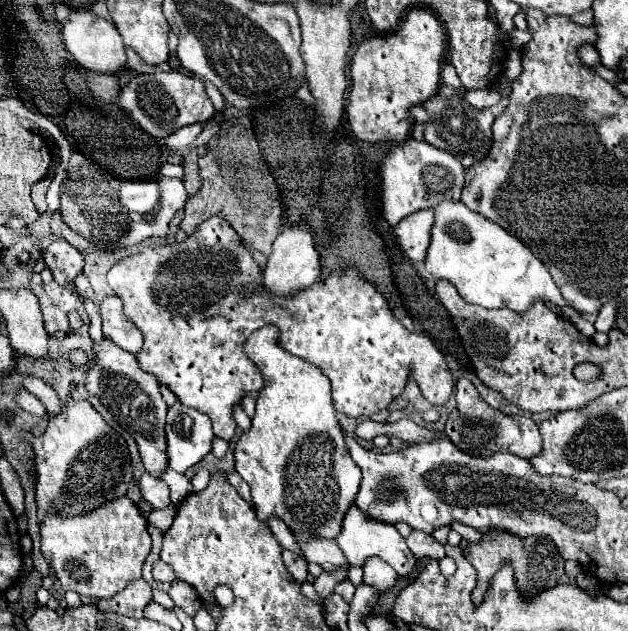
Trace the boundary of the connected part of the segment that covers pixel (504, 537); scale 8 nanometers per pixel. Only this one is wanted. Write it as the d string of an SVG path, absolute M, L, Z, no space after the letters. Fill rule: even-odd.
M496 534L496 538L482 536L482 542L478 542L478 544L470 544L470 542L462 540L460 548L462 548L462 554L470 560L470 564L478 572L478 582L476 582L476 588L472 590L471 594L471 600L476 606L484 600L484 592L488 590L492 576L500 570L500 566L504 562L508 562L512 566L516 588L520 592L528 594L528 598L532 598L534 594L540 594L544 590L554 588L564 574L564 560L560 558L560 554L558 554L556 546L550 542L550 538L544 538L544 536L512 538L512 534Z

